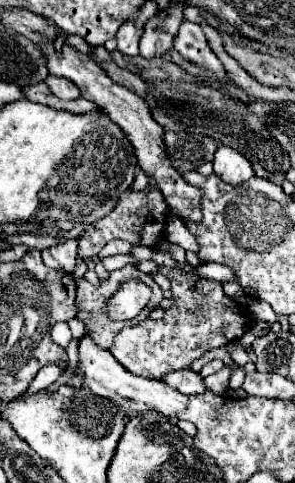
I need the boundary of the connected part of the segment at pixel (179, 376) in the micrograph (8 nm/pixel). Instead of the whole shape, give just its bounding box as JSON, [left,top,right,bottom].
[164,370,206,394]

